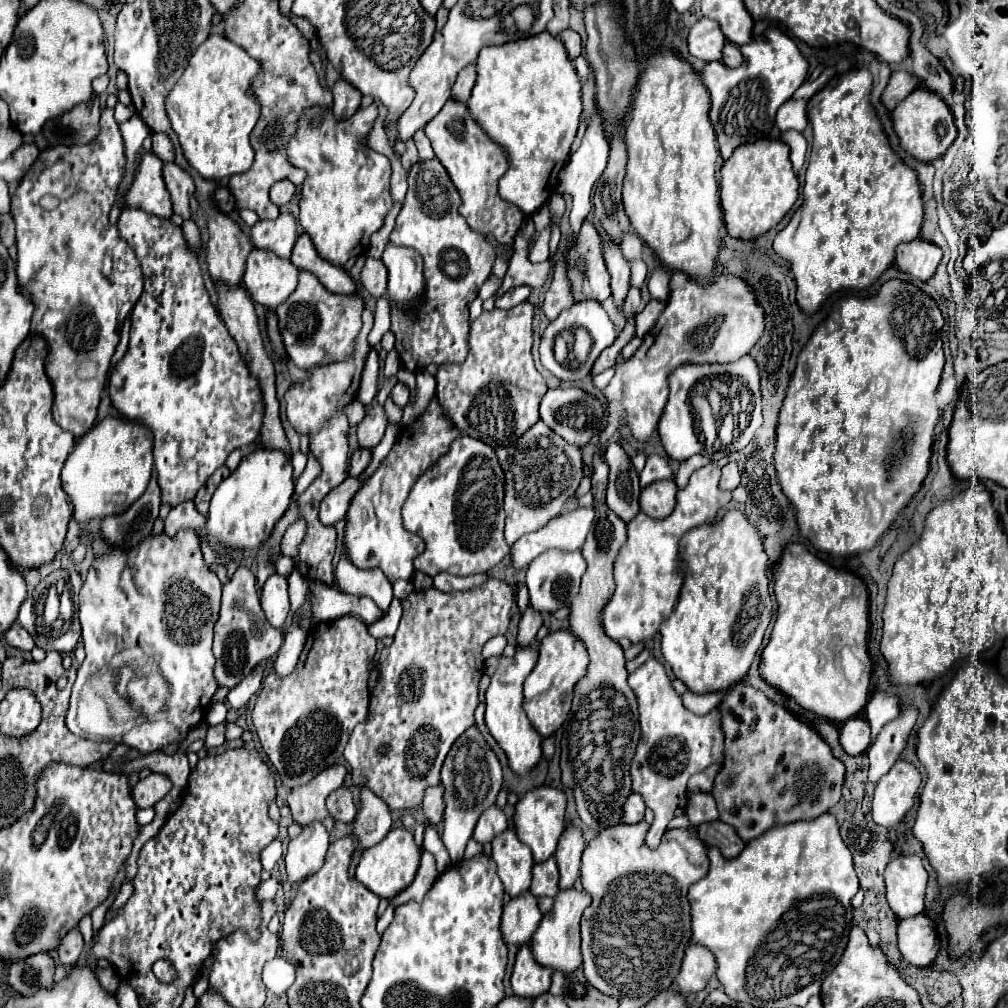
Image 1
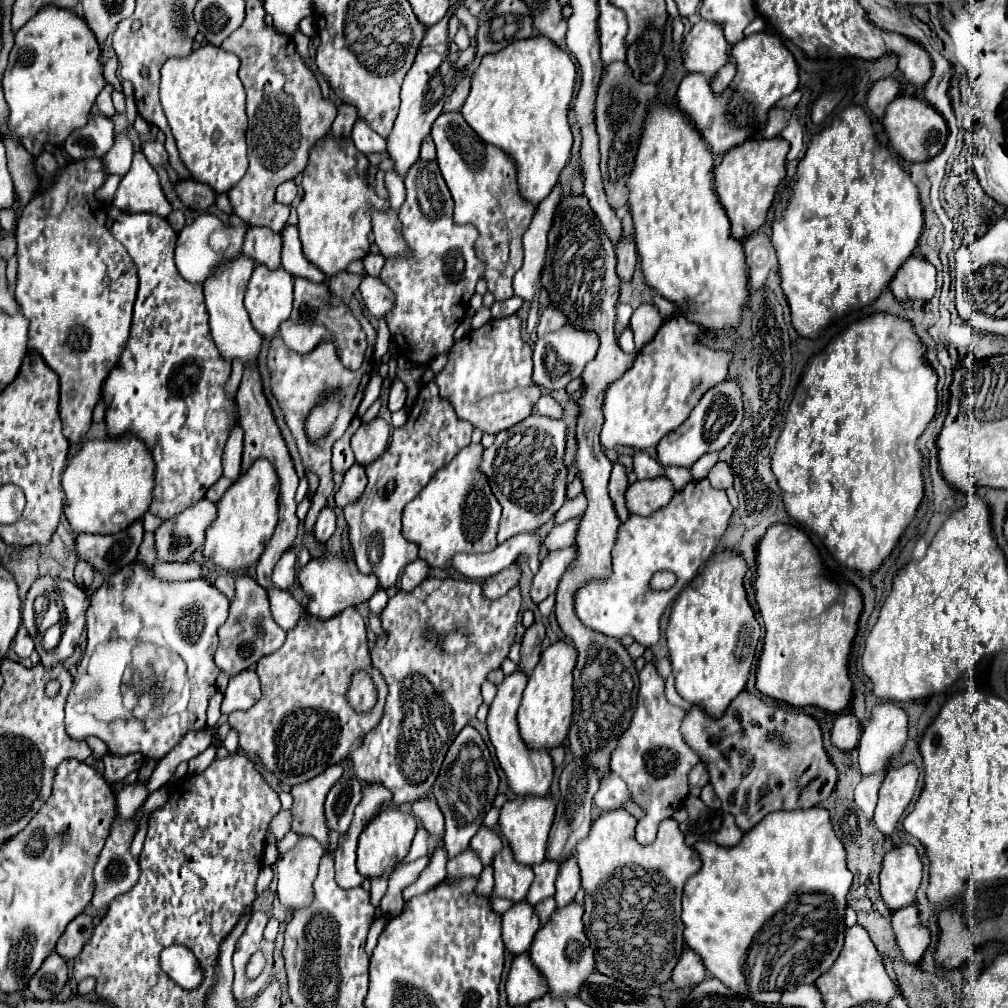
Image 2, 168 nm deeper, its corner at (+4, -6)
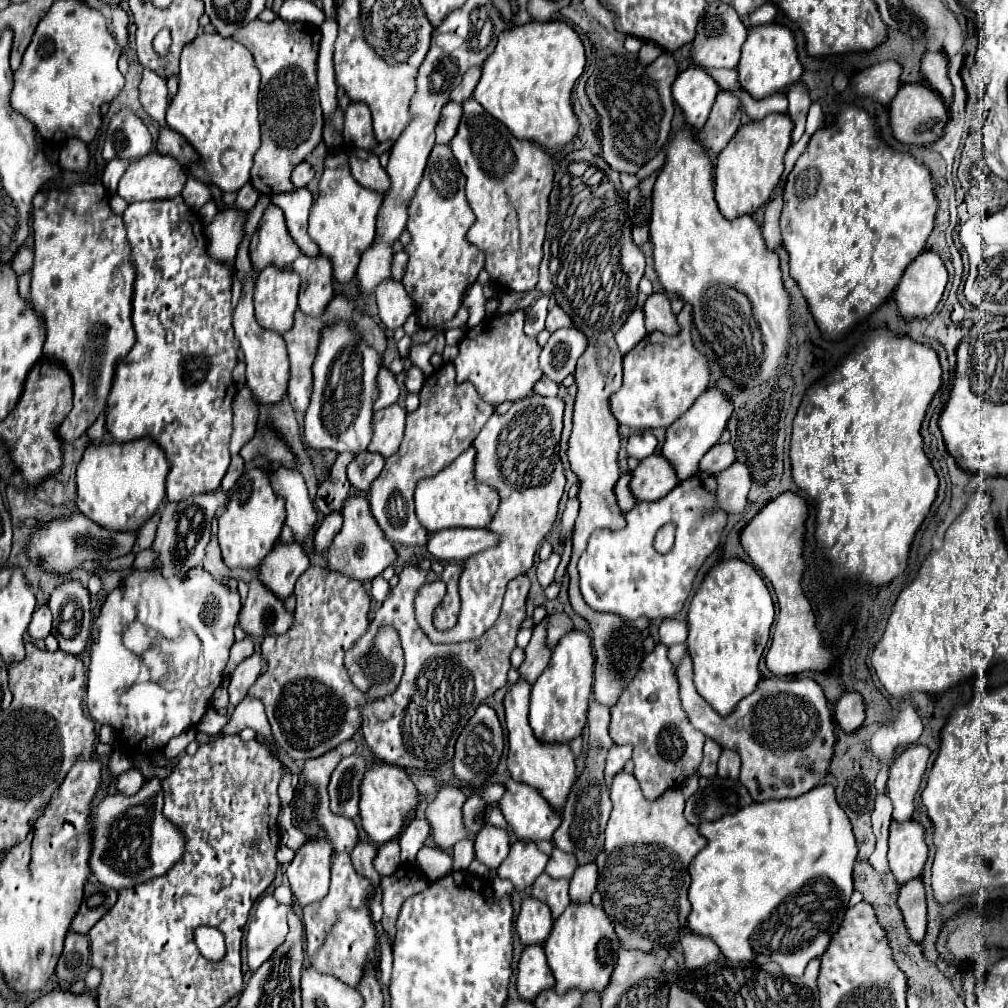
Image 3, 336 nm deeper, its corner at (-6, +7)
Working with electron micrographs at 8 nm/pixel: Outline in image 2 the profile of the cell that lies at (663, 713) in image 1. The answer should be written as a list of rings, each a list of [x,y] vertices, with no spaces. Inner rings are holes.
[[[647,662],[639,674],[641,690],[635,714],[627,726],[627,732],[623,732],[623,738],[619,738],[615,752],[611,752],[609,768],[627,782],[633,802],[645,812],[645,816],[637,822],[635,838],[641,844],[651,844],[651,840],[655,840],[659,822],[673,816],[673,812],[681,808],[681,802],[687,796],[687,774],[699,762],[699,756],[685,744],[681,736],[679,726],[685,712],[679,706],[669,704],[665,698],[665,680],[657,674],[655,664]]]

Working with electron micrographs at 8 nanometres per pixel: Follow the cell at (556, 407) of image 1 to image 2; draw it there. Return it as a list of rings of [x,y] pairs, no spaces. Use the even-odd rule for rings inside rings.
[[[543,394],[543,396],[535,402],[533,412],[535,412],[535,414],[545,414],[545,416],[551,416],[551,418],[563,418],[561,406],[559,406],[549,394]]]

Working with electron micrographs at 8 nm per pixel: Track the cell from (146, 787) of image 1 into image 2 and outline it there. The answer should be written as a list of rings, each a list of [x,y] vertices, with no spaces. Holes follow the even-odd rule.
[[[127,784],[117,792],[115,798],[115,806],[117,806],[117,814],[121,818],[131,818],[135,810],[139,810],[139,806],[143,804],[143,800],[147,798],[147,788],[145,784]]]

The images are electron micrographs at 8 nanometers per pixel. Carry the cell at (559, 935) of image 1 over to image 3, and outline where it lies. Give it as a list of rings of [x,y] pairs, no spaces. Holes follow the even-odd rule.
[[[569,903],[565,913],[555,919],[553,929],[543,943],[547,963],[553,969],[553,975],[557,979],[555,991],[563,995],[567,989],[581,989],[581,991],[597,991],[601,993],[611,977],[611,971],[617,963],[617,951],[619,943],[613,931],[613,925],[609,923],[605,911],[601,907],[595,907],[593,903]]]

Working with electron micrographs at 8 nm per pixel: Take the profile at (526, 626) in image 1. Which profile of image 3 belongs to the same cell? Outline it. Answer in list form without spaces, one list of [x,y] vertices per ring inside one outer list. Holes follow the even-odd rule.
[[[545,617],[541,623],[535,625],[533,635],[531,635],[531,641],[525,647],[525,661],[519,667],[519,673],[529,683],[535,683],[537,681],[537,677],[541,675],[541,671],[547,667],[547,663],[551,659],[551,649],[549,649],[547,641],[545,641],[547,623],[549,623],[549,617]]]

